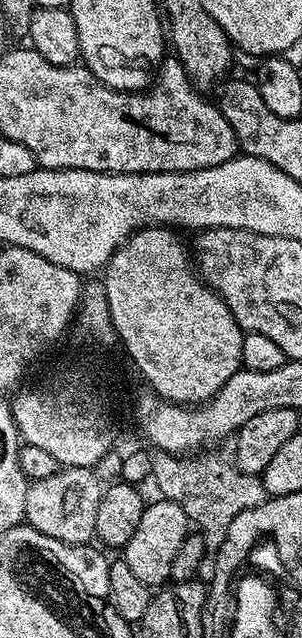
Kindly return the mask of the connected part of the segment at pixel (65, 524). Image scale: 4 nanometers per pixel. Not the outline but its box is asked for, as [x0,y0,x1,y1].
[24,467,104,544]

